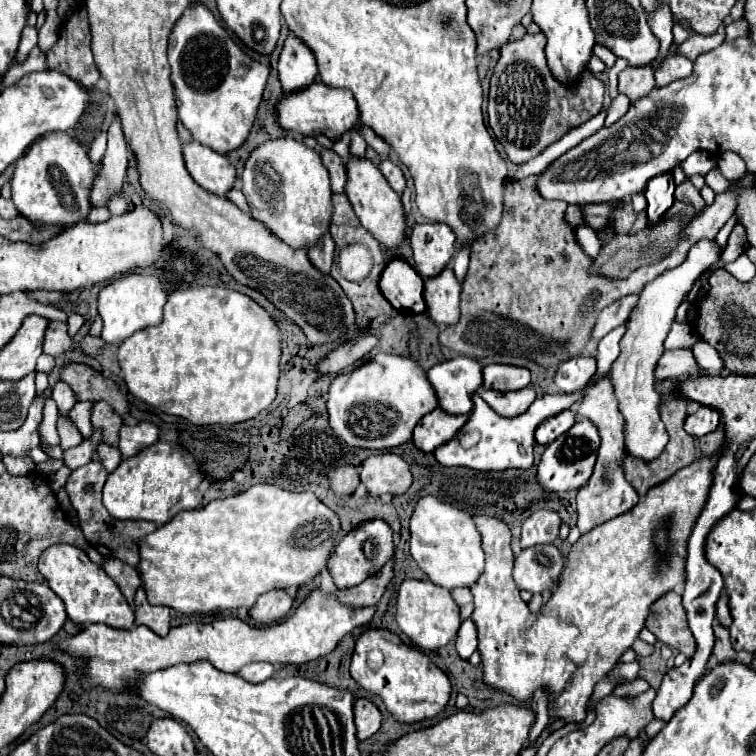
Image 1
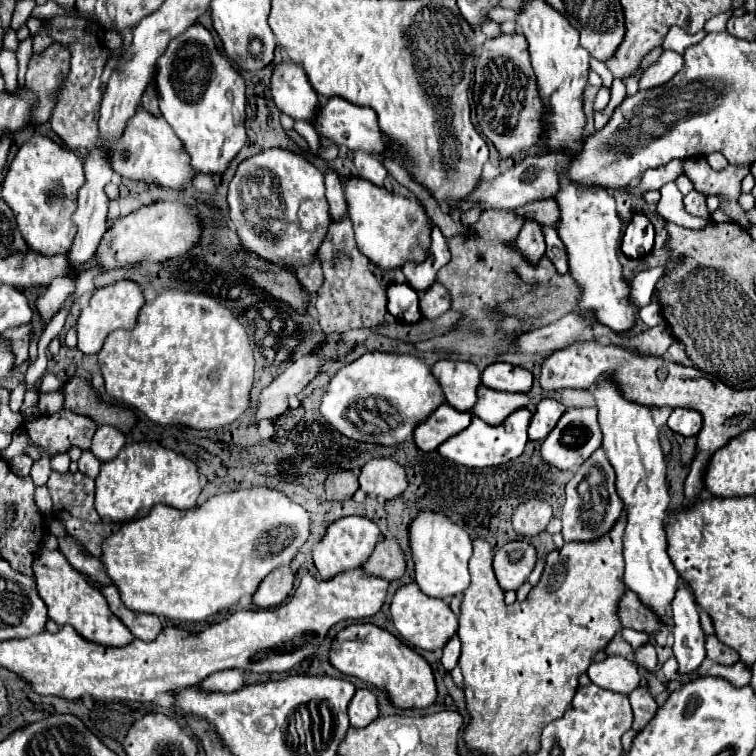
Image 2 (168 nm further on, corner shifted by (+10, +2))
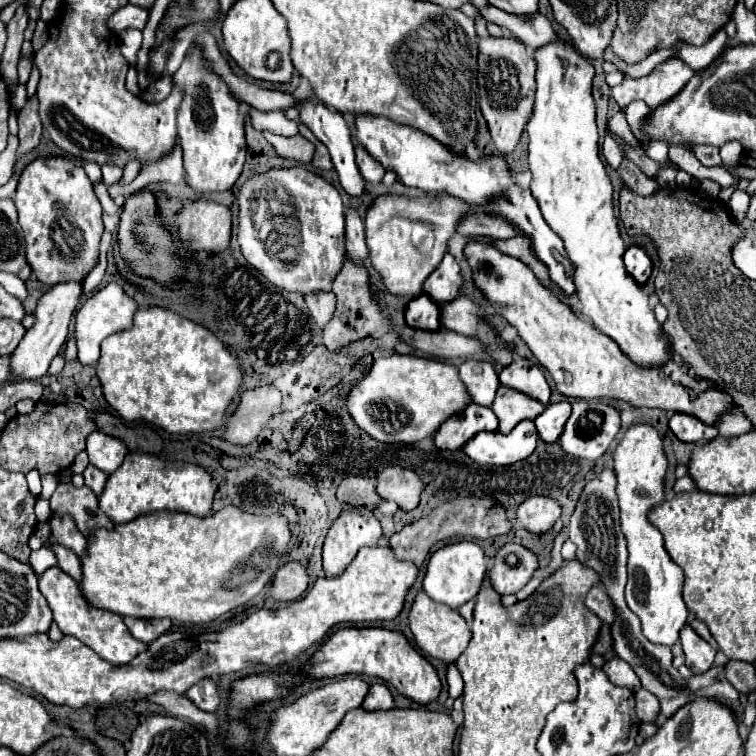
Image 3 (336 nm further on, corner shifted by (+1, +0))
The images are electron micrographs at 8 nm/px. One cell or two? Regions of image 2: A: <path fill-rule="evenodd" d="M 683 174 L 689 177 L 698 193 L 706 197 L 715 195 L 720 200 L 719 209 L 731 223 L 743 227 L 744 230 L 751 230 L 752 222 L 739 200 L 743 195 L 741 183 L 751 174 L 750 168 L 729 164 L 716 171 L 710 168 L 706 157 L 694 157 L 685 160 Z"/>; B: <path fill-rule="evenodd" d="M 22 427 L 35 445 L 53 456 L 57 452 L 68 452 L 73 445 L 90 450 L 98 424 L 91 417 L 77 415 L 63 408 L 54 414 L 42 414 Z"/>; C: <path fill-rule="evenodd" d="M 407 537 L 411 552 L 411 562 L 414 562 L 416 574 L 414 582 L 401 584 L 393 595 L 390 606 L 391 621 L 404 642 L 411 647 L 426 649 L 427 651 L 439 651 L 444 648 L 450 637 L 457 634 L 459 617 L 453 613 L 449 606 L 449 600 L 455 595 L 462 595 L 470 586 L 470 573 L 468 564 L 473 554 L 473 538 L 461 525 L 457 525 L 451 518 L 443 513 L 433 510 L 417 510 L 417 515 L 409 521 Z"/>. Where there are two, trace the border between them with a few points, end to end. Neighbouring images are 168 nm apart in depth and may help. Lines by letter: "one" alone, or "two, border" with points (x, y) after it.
A: one
B: one
C: two, border (414, 582), (430, 596), (449, 599)

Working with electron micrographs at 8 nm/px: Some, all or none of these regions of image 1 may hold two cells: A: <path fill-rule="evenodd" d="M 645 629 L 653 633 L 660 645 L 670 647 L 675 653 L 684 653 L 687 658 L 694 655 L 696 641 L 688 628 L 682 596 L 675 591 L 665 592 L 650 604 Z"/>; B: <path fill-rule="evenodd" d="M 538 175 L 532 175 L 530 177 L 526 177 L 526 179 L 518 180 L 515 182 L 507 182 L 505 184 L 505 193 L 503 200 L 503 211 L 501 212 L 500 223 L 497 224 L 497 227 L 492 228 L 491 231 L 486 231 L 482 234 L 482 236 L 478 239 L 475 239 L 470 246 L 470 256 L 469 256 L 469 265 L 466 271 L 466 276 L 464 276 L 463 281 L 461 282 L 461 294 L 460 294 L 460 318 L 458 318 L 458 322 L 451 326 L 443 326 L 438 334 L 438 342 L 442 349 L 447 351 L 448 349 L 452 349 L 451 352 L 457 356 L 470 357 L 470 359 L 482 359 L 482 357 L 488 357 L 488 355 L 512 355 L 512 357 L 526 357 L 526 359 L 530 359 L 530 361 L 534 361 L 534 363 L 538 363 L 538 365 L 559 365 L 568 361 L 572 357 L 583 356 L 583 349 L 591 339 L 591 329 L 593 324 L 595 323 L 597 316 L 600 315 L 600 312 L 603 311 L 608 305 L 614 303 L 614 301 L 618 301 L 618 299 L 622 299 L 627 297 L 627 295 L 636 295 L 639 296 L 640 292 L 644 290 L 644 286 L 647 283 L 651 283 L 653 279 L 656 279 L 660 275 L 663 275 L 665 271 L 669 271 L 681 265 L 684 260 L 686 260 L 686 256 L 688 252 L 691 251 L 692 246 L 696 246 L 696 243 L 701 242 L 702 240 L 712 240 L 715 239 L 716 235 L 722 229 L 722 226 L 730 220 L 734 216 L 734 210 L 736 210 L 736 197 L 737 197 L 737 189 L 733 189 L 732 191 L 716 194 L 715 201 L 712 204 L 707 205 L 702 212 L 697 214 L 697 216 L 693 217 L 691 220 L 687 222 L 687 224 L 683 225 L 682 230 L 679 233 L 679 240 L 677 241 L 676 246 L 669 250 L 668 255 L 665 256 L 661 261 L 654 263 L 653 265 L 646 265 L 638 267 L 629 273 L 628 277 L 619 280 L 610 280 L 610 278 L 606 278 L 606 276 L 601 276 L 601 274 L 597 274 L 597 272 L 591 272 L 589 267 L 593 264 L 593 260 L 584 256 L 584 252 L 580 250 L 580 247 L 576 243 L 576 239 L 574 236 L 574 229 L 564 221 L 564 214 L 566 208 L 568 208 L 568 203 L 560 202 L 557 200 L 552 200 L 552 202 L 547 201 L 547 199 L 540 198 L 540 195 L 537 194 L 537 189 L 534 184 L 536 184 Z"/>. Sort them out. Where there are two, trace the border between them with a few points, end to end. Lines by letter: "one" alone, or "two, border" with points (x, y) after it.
A: one
B: one

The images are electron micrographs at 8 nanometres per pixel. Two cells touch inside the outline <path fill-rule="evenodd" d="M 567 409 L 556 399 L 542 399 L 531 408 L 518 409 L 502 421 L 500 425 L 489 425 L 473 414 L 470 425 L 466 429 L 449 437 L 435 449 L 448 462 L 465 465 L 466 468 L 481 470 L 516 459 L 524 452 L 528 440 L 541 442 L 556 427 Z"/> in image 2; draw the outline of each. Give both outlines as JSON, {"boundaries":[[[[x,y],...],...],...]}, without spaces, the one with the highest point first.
{"boundaries":[[[[542,399],[534,407],[534,415],[527,429],[529,440],[541,442],[556,427],[567,409],[556,399]]],[[[534,407],[518,409],[517,412],[506,417],[506,420],[502,421],[500,425],[489,425],[473,414],[470,425],[466,429],[446,439],[435,451],[442,458],[447,459],[448,462],[465,465],[466,468],[481,470],[506,463],[520,457],[524,452],[526,443],[529,440],[527,429],[534,412]]]]}

